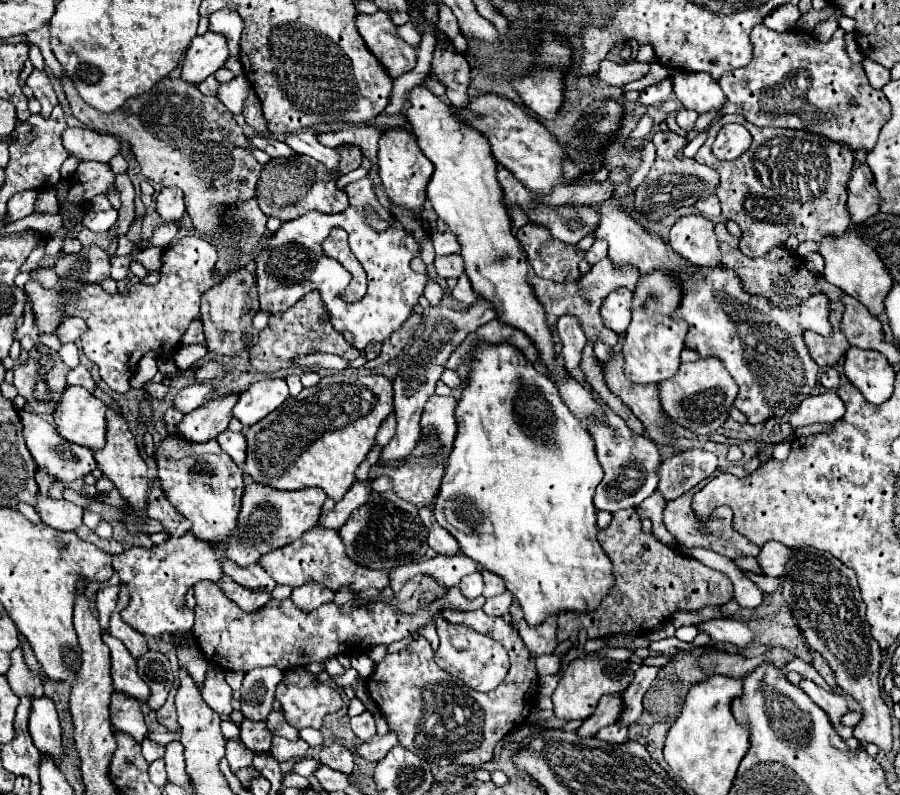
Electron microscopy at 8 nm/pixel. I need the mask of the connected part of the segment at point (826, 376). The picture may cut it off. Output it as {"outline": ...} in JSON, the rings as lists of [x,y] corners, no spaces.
{"outline":[[[826,369],[820,373],[820,383],[826,387],[826,389],[838,389],[840,387],[840,375],[836,369]]]}

